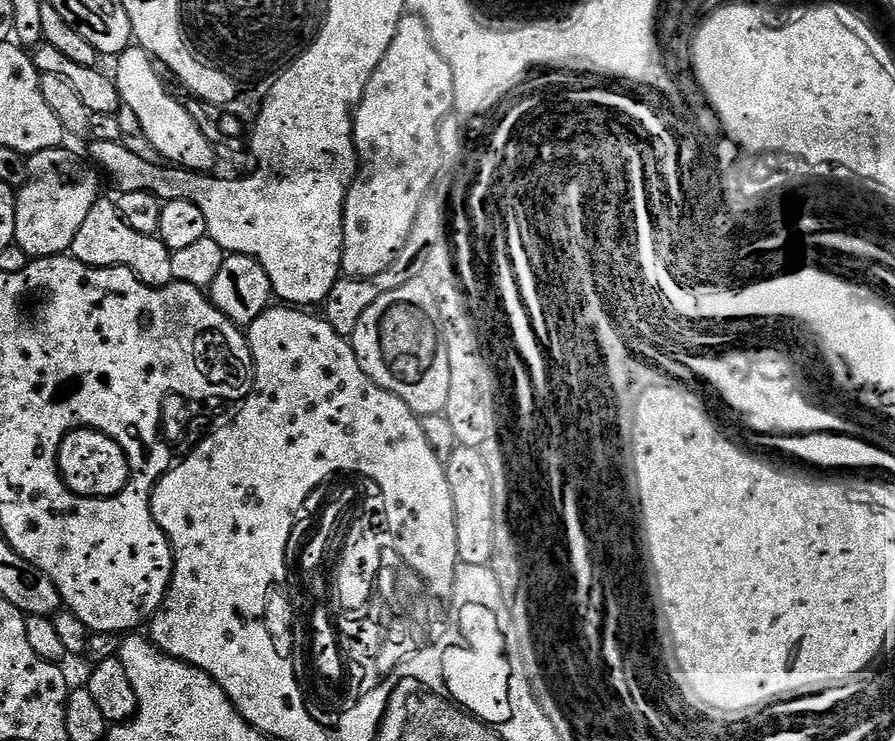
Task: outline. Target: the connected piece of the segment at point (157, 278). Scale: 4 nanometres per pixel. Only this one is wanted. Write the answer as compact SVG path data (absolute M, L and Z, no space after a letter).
M101 198L90 206L90 214L86 214L86 222L74 234L74 242L70 249L75 259L83 264L89 264L91 268L129 268L143 284L149 284L152 288L165 288L173 283L170 262L172 253L156 236L138 234L120 217L115 203L111 199Z

